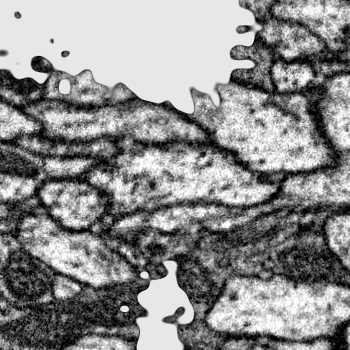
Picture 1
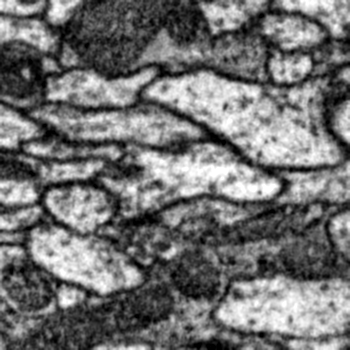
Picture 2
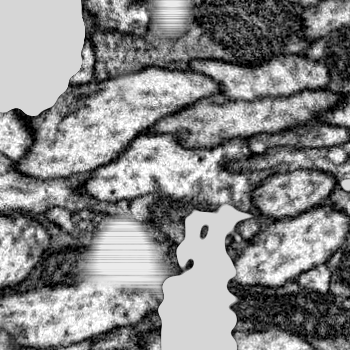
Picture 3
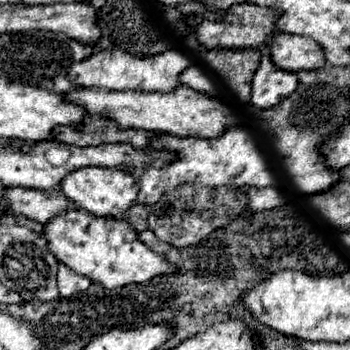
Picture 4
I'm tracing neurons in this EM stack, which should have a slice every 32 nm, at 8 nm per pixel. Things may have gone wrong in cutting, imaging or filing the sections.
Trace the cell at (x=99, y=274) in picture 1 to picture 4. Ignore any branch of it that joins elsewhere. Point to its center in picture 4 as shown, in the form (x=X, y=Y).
(x=107, y=250)

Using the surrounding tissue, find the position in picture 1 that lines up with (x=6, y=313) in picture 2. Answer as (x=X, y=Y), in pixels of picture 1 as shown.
(x=0, y=300)

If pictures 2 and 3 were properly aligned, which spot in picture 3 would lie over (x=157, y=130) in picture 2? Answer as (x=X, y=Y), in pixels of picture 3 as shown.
(x=214, y=125)

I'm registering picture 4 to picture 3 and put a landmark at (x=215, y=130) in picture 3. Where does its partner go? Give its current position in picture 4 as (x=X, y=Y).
(x=180, y=121)

